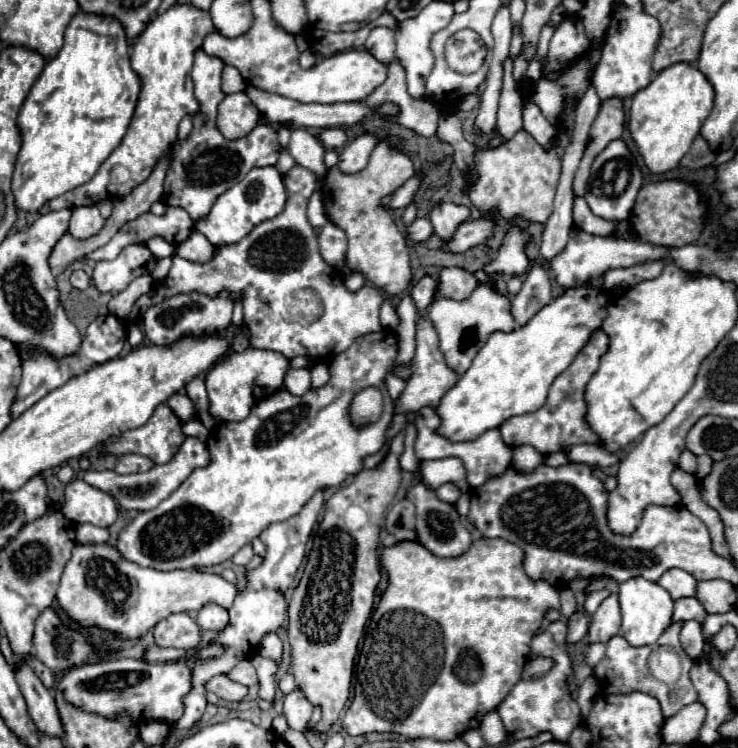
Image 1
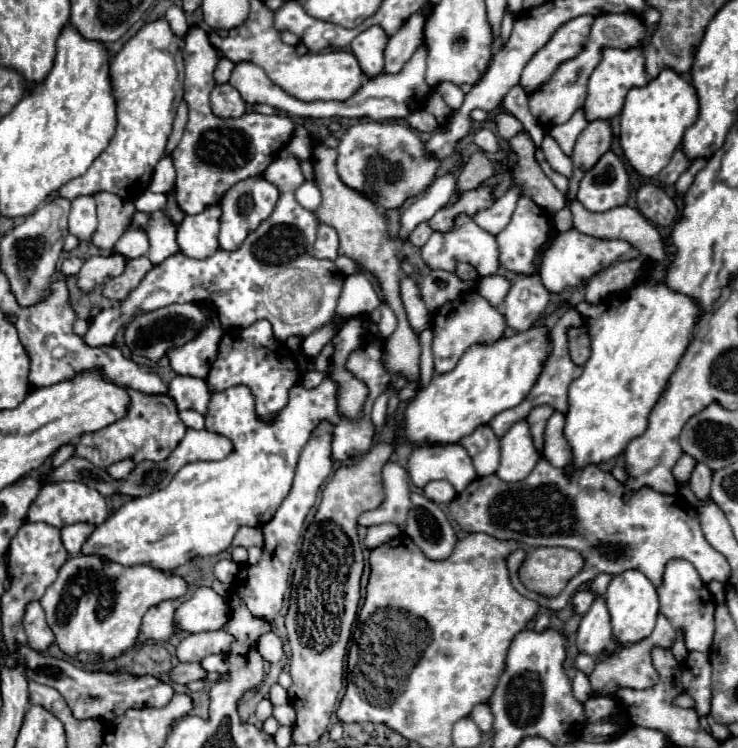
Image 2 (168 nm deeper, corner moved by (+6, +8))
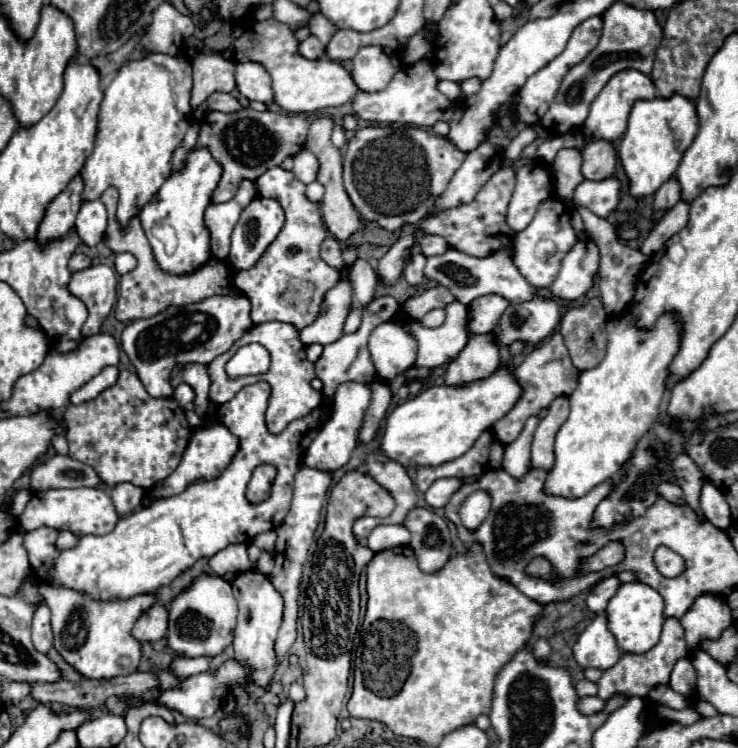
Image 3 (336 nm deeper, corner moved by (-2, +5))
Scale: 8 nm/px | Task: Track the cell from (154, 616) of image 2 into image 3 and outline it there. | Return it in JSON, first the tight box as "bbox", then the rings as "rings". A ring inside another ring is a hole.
{"bbox":[132,604,168,642],"rings":[[[152,604],[134,624],[132,636],[140,642],[154,642],[166,636],[168,630],[168,612],[160,604]]]}

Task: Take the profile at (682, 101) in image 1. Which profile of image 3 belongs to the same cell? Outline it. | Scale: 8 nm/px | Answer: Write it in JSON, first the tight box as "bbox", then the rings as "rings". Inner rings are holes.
{"bbox":[620,94,698,198],"rings":[[[674,94],[672,98],[654,98],[654,100],[638,100],[632,106],[628,128],[620,142],[620,162],[630,180],[628,192],[634,198],[652,196],[670,176],[674,176],[684,152],[692,144],[698,132],[698,116],[692,100]]]}

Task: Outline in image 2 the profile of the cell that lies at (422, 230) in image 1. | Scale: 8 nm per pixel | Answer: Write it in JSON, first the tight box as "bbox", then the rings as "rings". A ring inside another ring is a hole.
{"bbox":[410,223,432,247],"rings":[[[420,223],[412,233],[410,233],[410,243],[414,243],[414,245],[418,245],[418,247],[422,247],[426,241],[428,241],[428,237],[432,235],[432,229],[430,229],[430,225],[428,223]]]}

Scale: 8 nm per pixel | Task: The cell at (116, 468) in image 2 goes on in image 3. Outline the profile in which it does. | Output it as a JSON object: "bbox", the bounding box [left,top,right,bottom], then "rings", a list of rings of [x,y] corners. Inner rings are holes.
{"bbox":[110,484,144,516],"rings":[[[118,484],[116,488],[110,490],[110,498],[112,498],[112,504],[116,508],[116,512],[120,516],[126,516],[134,510],[140,508],[140,502],[142,502],[142,496],[144,496],[144,490],[134,486],[134,484]]]}

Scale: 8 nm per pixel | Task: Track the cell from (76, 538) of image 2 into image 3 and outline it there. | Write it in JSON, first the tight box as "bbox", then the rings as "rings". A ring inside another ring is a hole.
{"bbox":[56,530,78,550],"rings":[[[62,530],[62,532],[58,534],[58,540],[56,540],[56,548],[58,548],[58,550],[68,550],[68,548],[74,548],[76,544],[78,544],[78,538],[76,538],[72,532]]]}

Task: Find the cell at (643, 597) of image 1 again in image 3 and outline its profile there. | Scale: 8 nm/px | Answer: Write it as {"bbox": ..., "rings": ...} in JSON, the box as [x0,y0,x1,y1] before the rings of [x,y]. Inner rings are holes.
{"bbox":[606,582,664,654],"rings":[[[642,582],[622,584],[606,608],[608,630],[614,634],[620,650],[632,652],[632,654],[642,654],[642,652],[648,652],[650,648],[654,648],[660,640],[660,632],[662,632],[662,624],[664,624],[662,610],[664,610],[662,596],[654,588],[650,588]]]}

